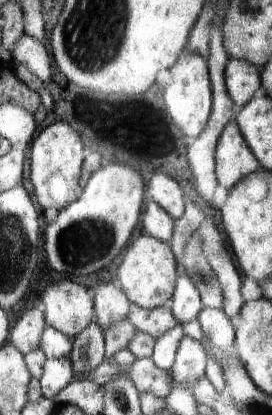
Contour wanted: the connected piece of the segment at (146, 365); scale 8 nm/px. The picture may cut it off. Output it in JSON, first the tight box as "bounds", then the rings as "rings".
{"bounds":[125,358,173,399],"rings":[[[151,358],[136,359],[125,376],[138,388],[138,394],[152,392],[157,398],[164,399],[173,389],[170,373],[157,368]]]}

